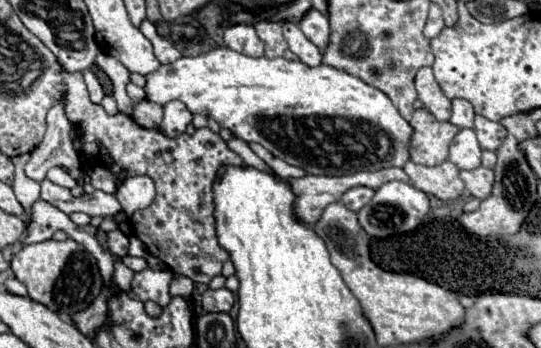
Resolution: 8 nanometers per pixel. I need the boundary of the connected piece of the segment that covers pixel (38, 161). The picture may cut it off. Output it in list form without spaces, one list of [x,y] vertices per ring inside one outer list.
[[[53,106],[47,114],[47,134],[43,138],[43,142],[39,144],[39,148],[35,148],[31,152],[31,160],[25,164],[25,174],[31,178],[31,180],[37,180],[41,182],[47,174],[49,168],[53,166],[67,166],[69,168],[69,174],[77,180],[81,178],[85,172],[87,172],[87,166],[83,162],[83,158],[73,150],[73,144],[71,144],[71,138],[69,138],[69,132],[71,132],[71,122],[65,118],[63,114],[63,108],[61,106]]]

